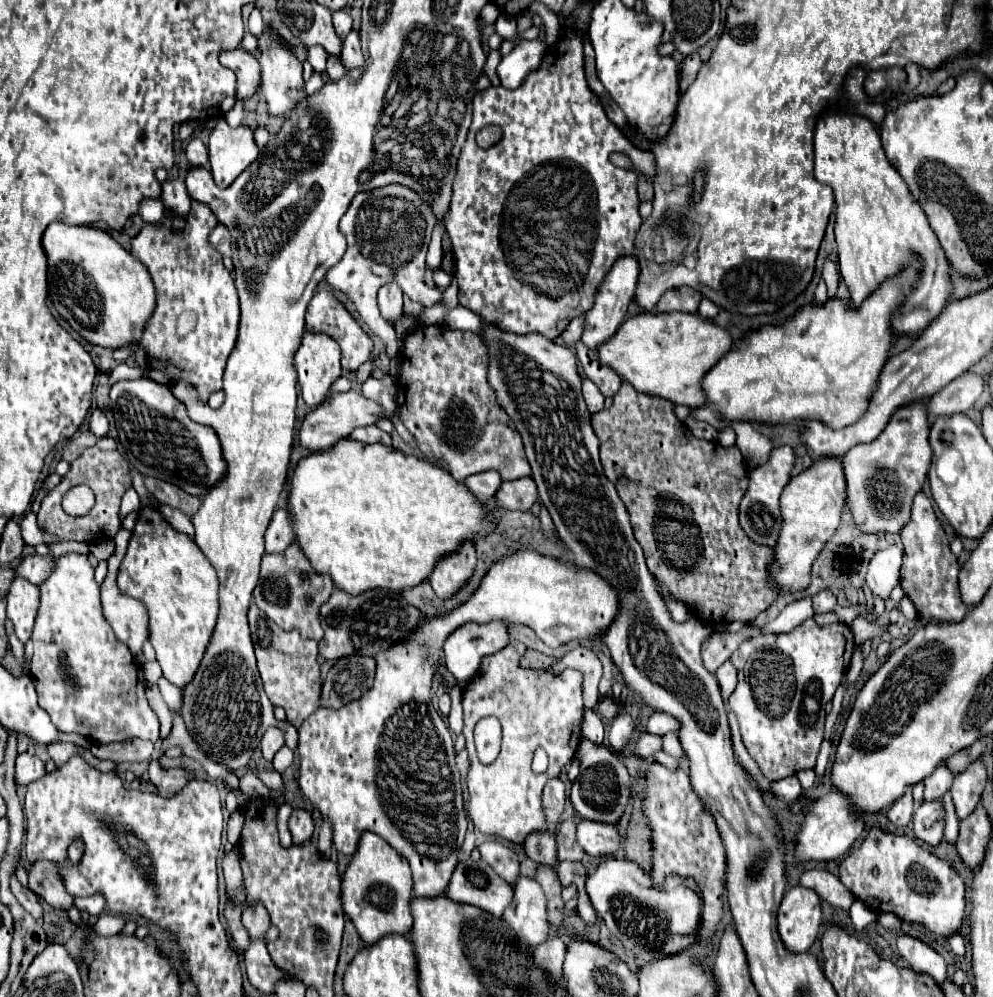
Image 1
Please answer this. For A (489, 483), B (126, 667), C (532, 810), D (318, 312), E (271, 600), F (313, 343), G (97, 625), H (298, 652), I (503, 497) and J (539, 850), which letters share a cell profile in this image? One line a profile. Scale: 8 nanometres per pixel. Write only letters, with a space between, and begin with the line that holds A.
A
B G
C
D
E
F
H
I
J

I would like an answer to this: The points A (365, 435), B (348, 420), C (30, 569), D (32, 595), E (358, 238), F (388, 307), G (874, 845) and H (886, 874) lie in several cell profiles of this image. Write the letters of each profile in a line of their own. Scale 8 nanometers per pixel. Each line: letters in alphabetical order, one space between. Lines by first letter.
A
B
C
D
E
F
G H

